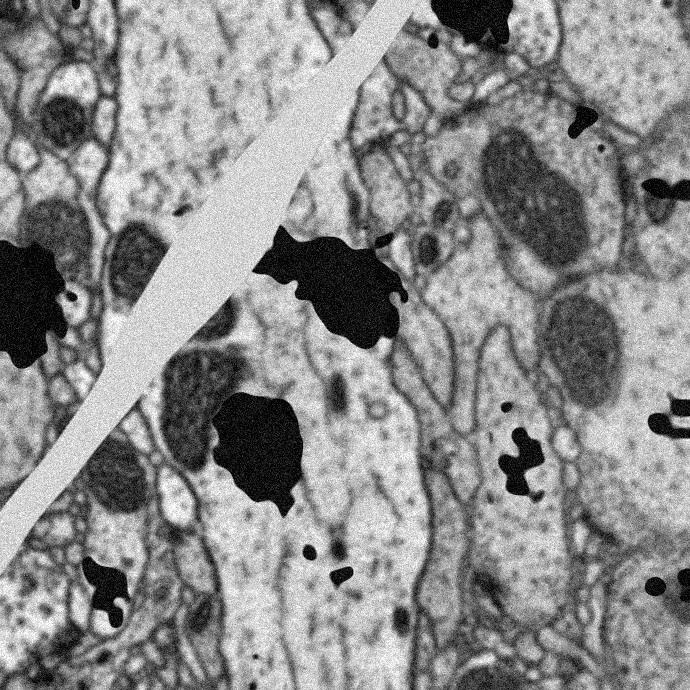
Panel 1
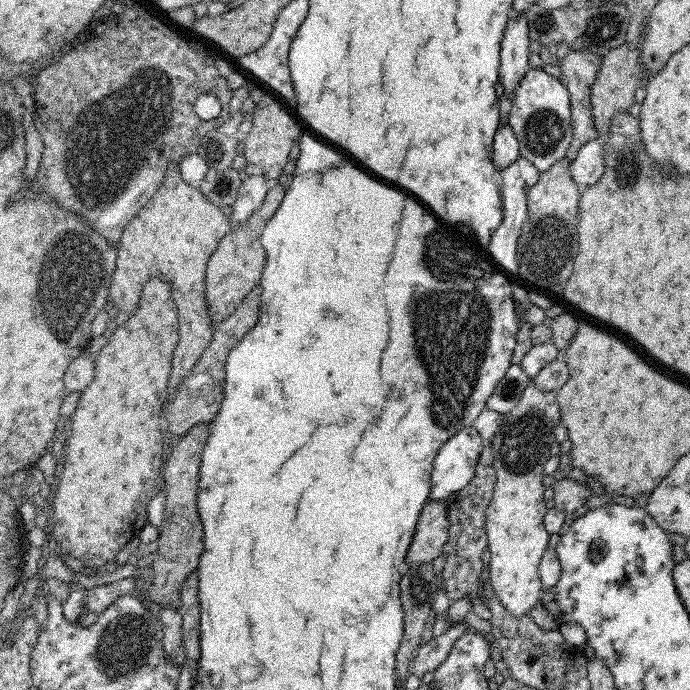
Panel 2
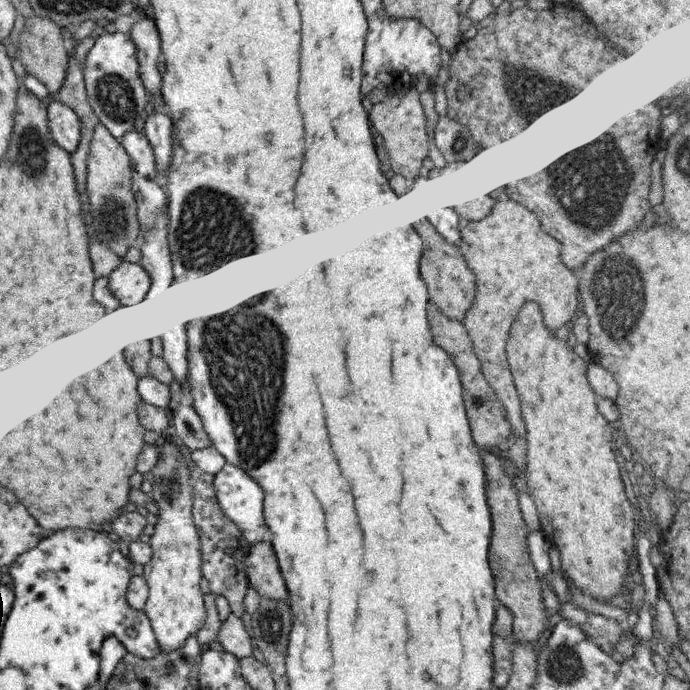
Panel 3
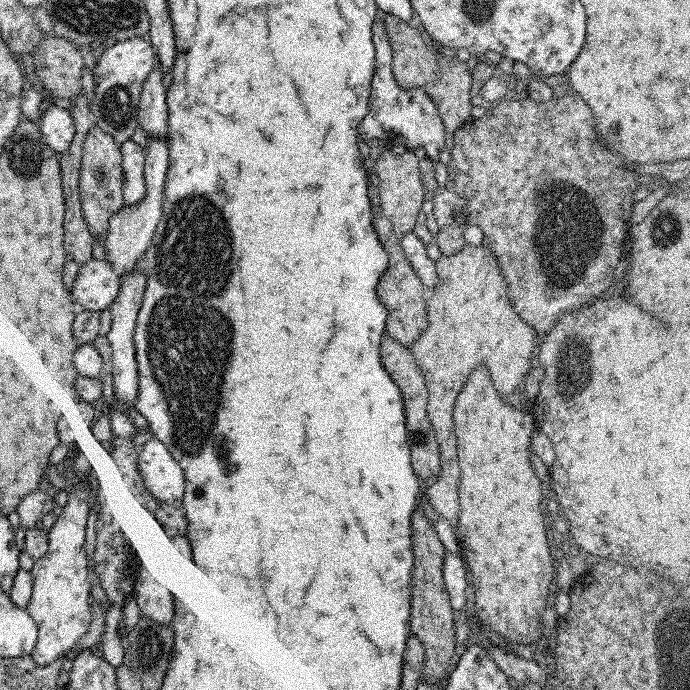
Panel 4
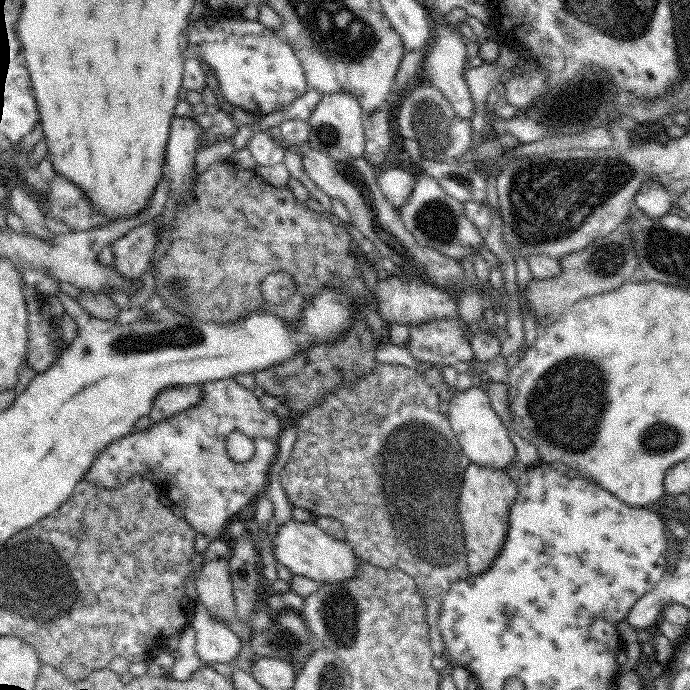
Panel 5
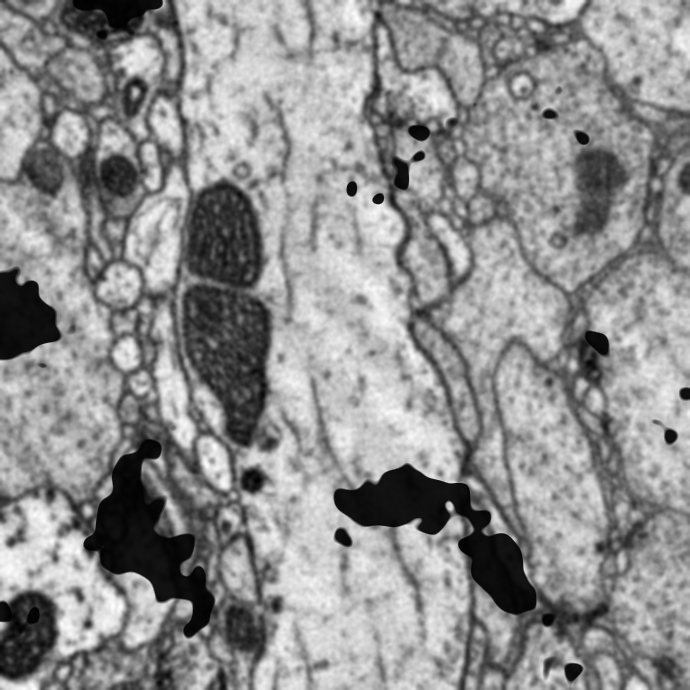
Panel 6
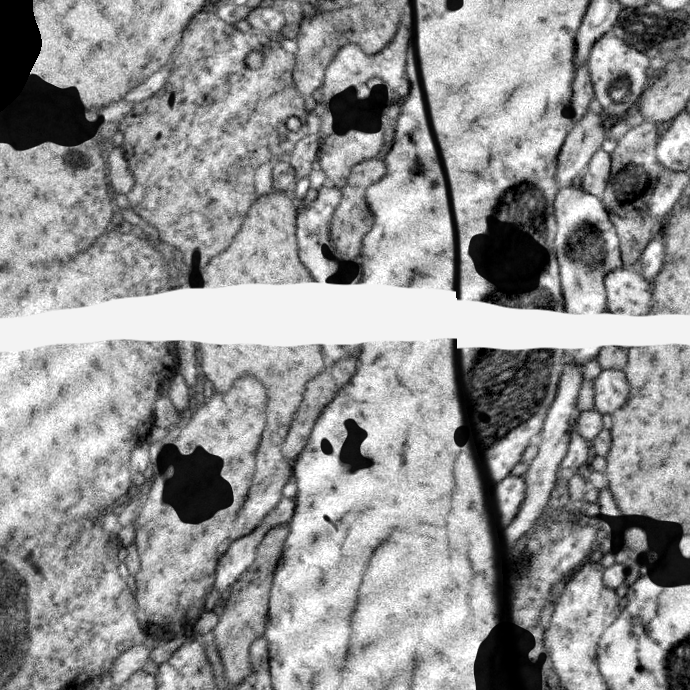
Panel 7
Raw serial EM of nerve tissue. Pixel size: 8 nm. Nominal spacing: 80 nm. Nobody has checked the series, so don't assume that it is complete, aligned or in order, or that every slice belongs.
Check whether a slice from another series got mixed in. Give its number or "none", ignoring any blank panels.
5

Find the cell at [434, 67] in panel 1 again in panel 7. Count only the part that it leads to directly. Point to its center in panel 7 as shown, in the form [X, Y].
[372, 25]

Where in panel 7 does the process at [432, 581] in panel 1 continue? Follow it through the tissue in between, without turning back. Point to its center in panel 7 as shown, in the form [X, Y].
[244, 621]

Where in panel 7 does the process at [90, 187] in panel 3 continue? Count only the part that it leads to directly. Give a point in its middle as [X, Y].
[634, 181]

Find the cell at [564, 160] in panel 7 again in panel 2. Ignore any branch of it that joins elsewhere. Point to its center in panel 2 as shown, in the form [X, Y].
[515, 64]

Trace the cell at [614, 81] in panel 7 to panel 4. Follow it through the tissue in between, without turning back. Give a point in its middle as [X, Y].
[120, 69]

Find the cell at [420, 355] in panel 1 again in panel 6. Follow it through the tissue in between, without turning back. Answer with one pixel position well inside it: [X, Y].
[422, 257]

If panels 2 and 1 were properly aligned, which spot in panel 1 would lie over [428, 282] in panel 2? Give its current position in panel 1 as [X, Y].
[235, 339]

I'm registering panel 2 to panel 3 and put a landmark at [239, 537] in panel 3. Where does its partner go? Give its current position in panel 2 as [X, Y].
[452, 506]

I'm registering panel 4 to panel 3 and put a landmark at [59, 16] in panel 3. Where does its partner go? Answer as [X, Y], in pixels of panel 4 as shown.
[74, 29]

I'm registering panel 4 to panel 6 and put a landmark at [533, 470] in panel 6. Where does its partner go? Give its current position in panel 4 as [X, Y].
[483, 508]

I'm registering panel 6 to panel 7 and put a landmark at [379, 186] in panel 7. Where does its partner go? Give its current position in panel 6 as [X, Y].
[390, 209]

